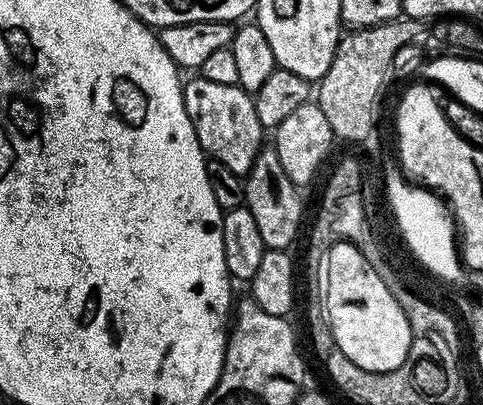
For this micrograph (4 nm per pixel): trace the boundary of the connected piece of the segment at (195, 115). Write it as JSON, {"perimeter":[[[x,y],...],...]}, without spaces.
{"perimeter":[[[202,74],[193,76],[196,76],[193,80],[183,81],[184,105],[202,150],[211,159],[222,162],[222,166],[226,166],[226,170],[235,176],[247,177],[250,166],[254,166],[254,158],[258,158],[260,149],[266,144],[266,130],[262,122],[258,122],[258,110],[254,110],[253,97],[239,84],[210,82]]]}

